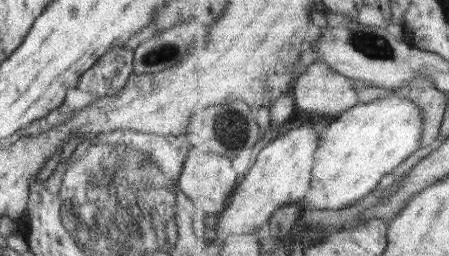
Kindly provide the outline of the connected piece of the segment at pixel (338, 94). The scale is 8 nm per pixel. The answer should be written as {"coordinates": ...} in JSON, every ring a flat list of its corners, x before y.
{"coordinates":[[326,61,312,63,308,68,296,78,296,90,293,92,299,106,306,111,313,111,315,113,328,113,337,117,339,114,346,113,347,110,358,106,360,103,360,96,356,92,360,86,364,85,362,82,350,78,348,75,338,72,331,64]]}

